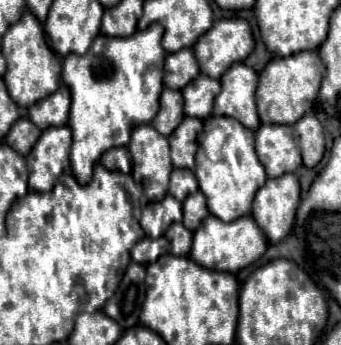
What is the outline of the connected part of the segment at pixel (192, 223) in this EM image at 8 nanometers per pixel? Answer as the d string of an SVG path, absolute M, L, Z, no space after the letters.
M201 191L191 193L185 201L183 201L183 225L191 231L199 229L199 225L203 223L203 219L209 215L207 209L207 199Z

